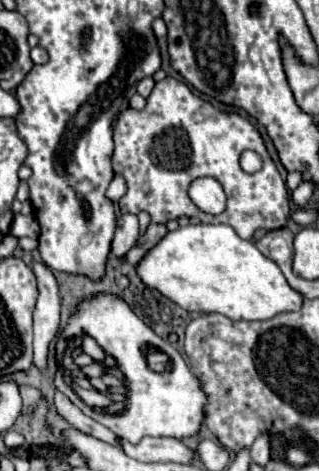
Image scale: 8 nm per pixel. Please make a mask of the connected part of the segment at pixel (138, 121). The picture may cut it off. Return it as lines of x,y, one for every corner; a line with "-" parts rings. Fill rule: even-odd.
167,76
165,80
157,82
143,110
127,108
125,112
121,112
117,124
113,126
113,142
115,142
115,150
111,156
113,172
123,176
127,182
127,192
119,200
121,214
139,214
145,210
151,216
151,222
155,224
167,224
169,220
177,220
183,216
187,218
197,216
201,218
201,222
207,224
229,224
237,232
237,236
245,240
251,240
253,234
261,228
269,232
269,230
285,228
289,222
289,196
287,196
285,182
279,176
269,152
265,150
257,128
249,124
245,118
241,118
239,114
223,114
217,108
213,108
209,102
203,102
189,90
185,82
177,78
-
243,150
257,152
263,158
263,168
253,174
243,172
239,166
239,156
-
201,176
211,176
223,186
227,194
227,208
223,214
217,216
205,214
189,198
187,190
191,182

